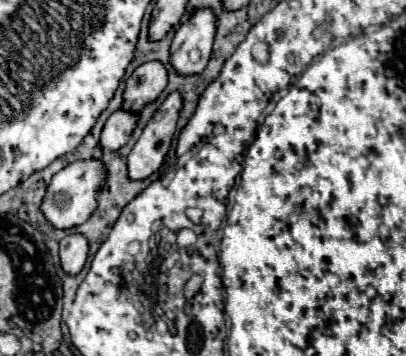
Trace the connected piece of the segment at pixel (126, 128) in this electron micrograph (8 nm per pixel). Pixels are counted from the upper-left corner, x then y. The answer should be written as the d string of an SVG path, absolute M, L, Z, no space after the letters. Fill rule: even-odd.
M125 110L113 112L103 126L103 132L99 138L99 148L117 152L121 146L125 146L137 124L137 118L139 118L137 114L129 114Z

